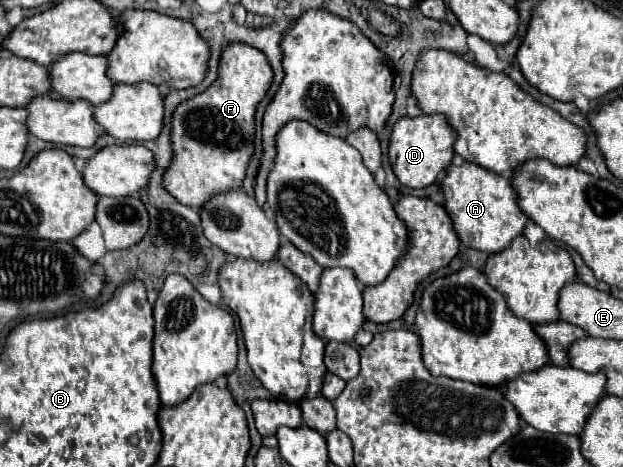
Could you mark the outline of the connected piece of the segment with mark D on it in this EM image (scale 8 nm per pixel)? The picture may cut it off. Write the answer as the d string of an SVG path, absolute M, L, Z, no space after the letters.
M420 114L416 118L400 118L390 134L388 158L396 178L408 188L424 188L440 178L440 174L448 168L454 156L454 134L446 128L446 120L442 116L426 116Z

